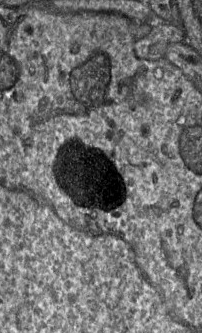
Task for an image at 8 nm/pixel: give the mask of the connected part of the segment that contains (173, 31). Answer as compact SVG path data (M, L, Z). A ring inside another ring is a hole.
M155 22L150 33L134 41L134 51L138 58L158 60L164 57L170 44L181 43L185 33L179 23Z

